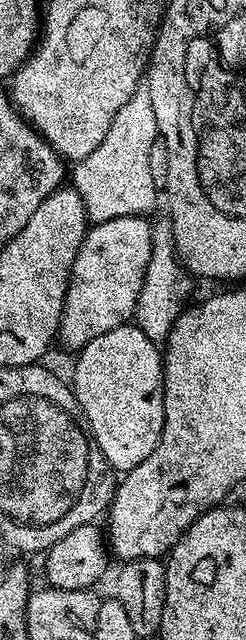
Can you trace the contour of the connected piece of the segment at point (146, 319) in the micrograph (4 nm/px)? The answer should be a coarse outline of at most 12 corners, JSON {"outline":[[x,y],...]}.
{"outline":[[168,216],[151,222],[151,260],[133,313],[164,343],[194,279],[173,247]]}

